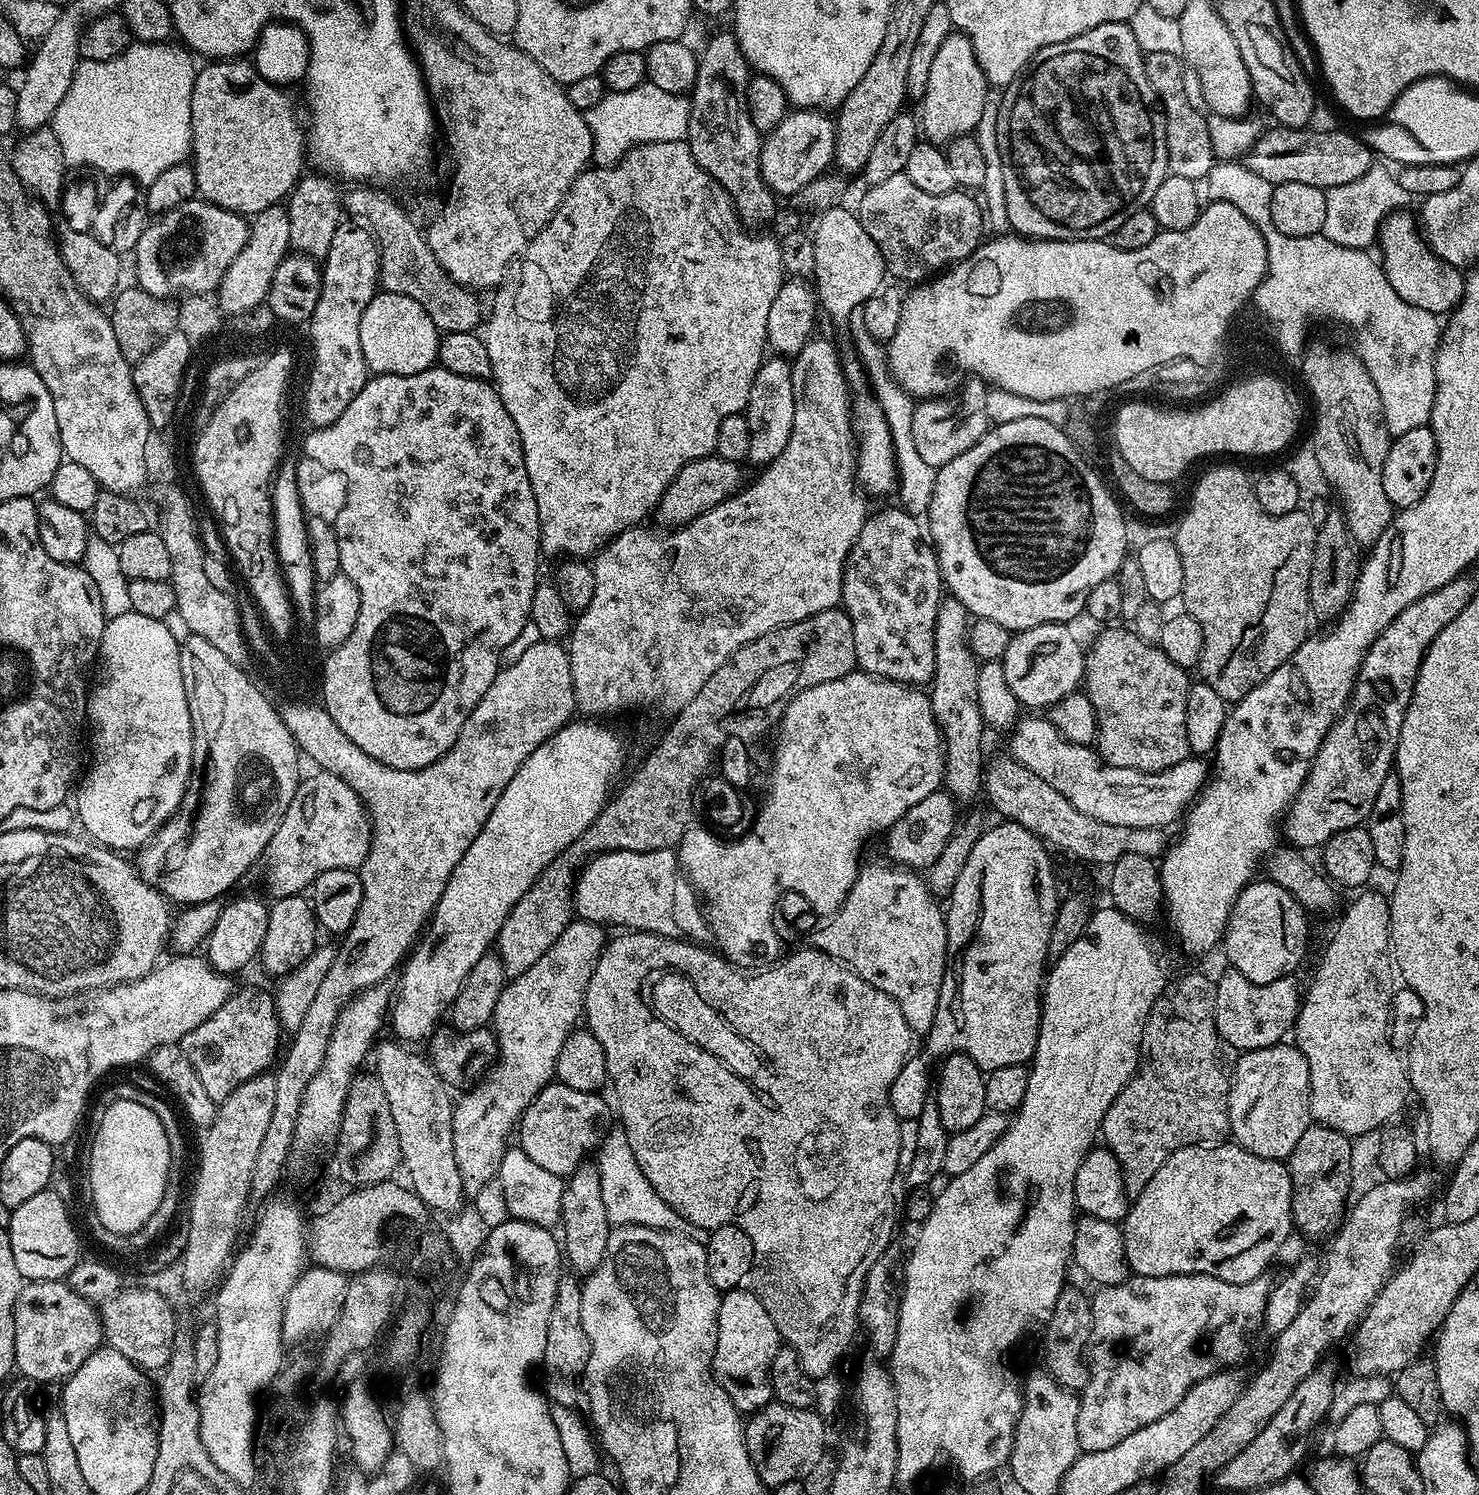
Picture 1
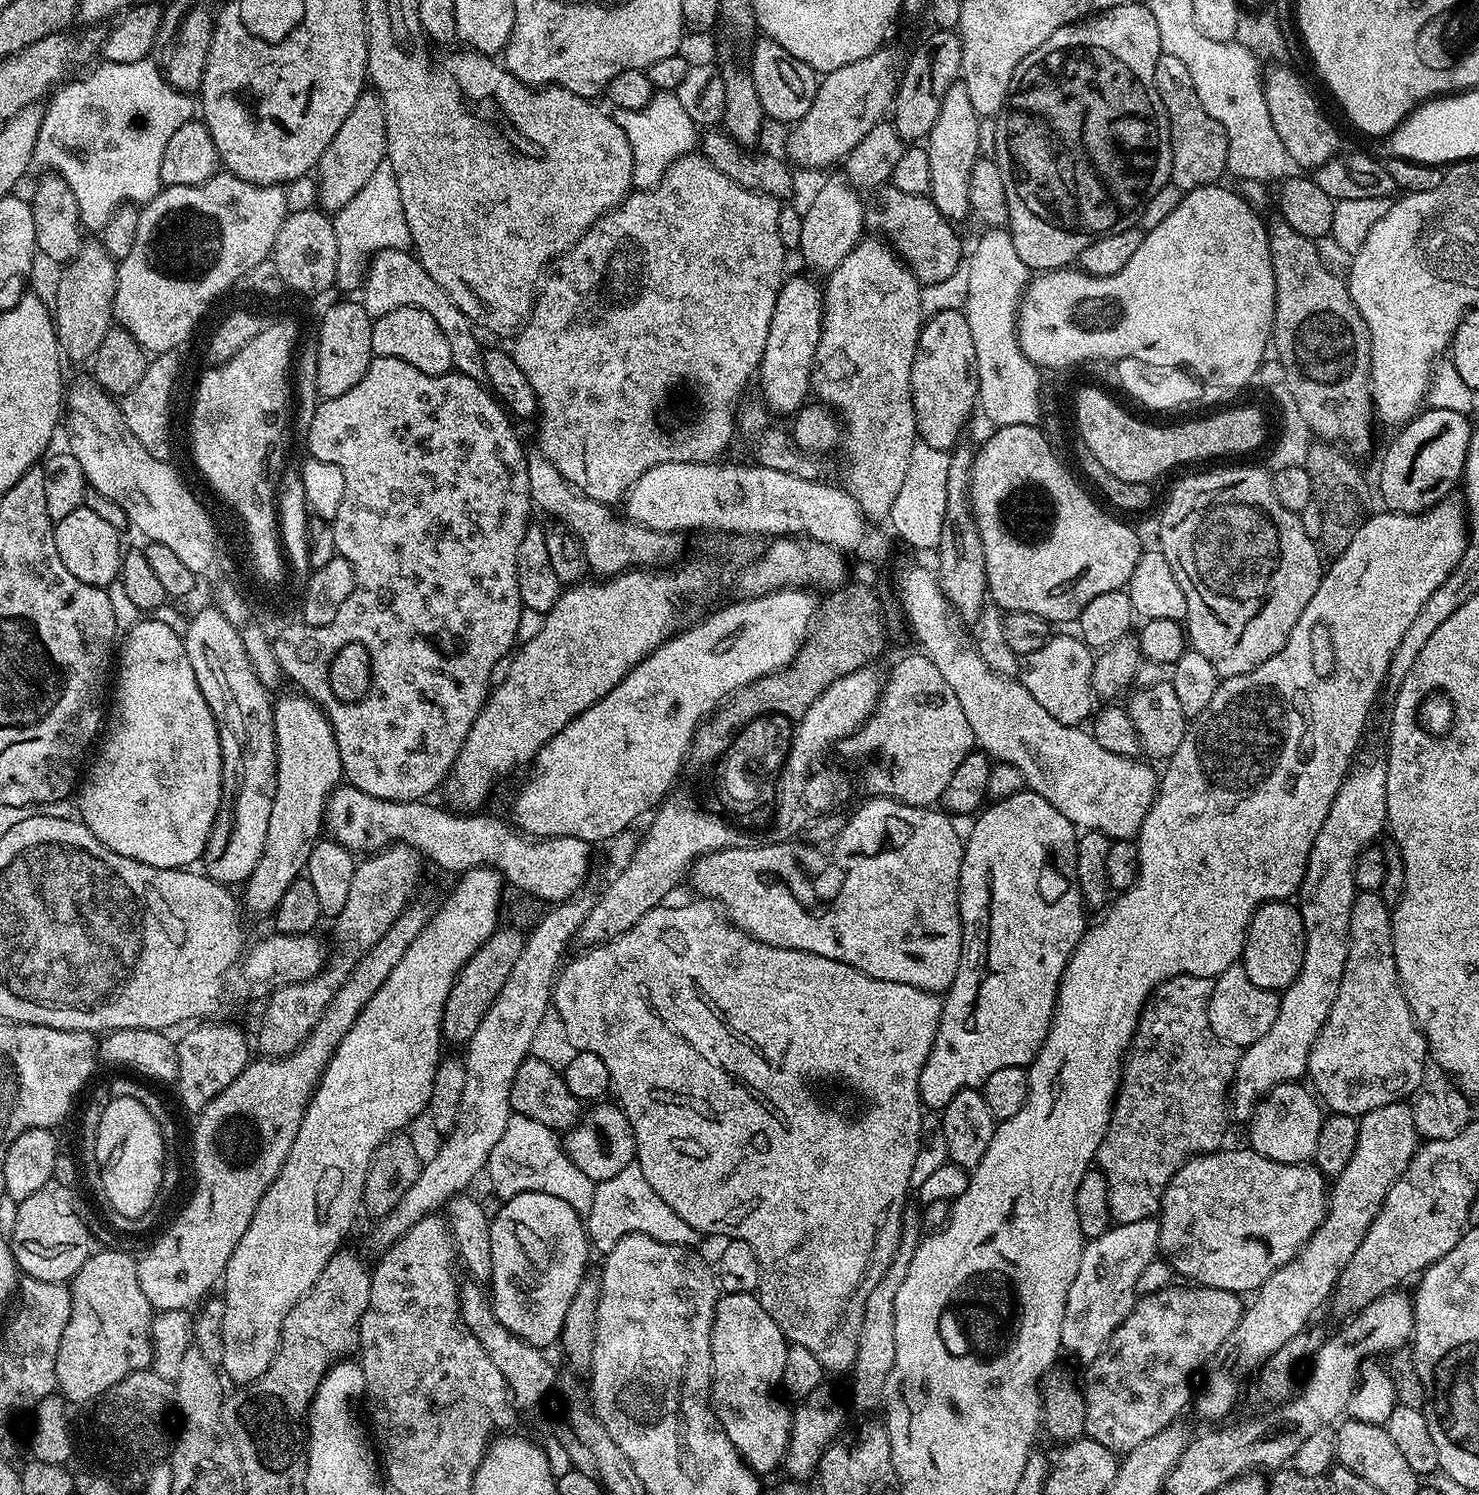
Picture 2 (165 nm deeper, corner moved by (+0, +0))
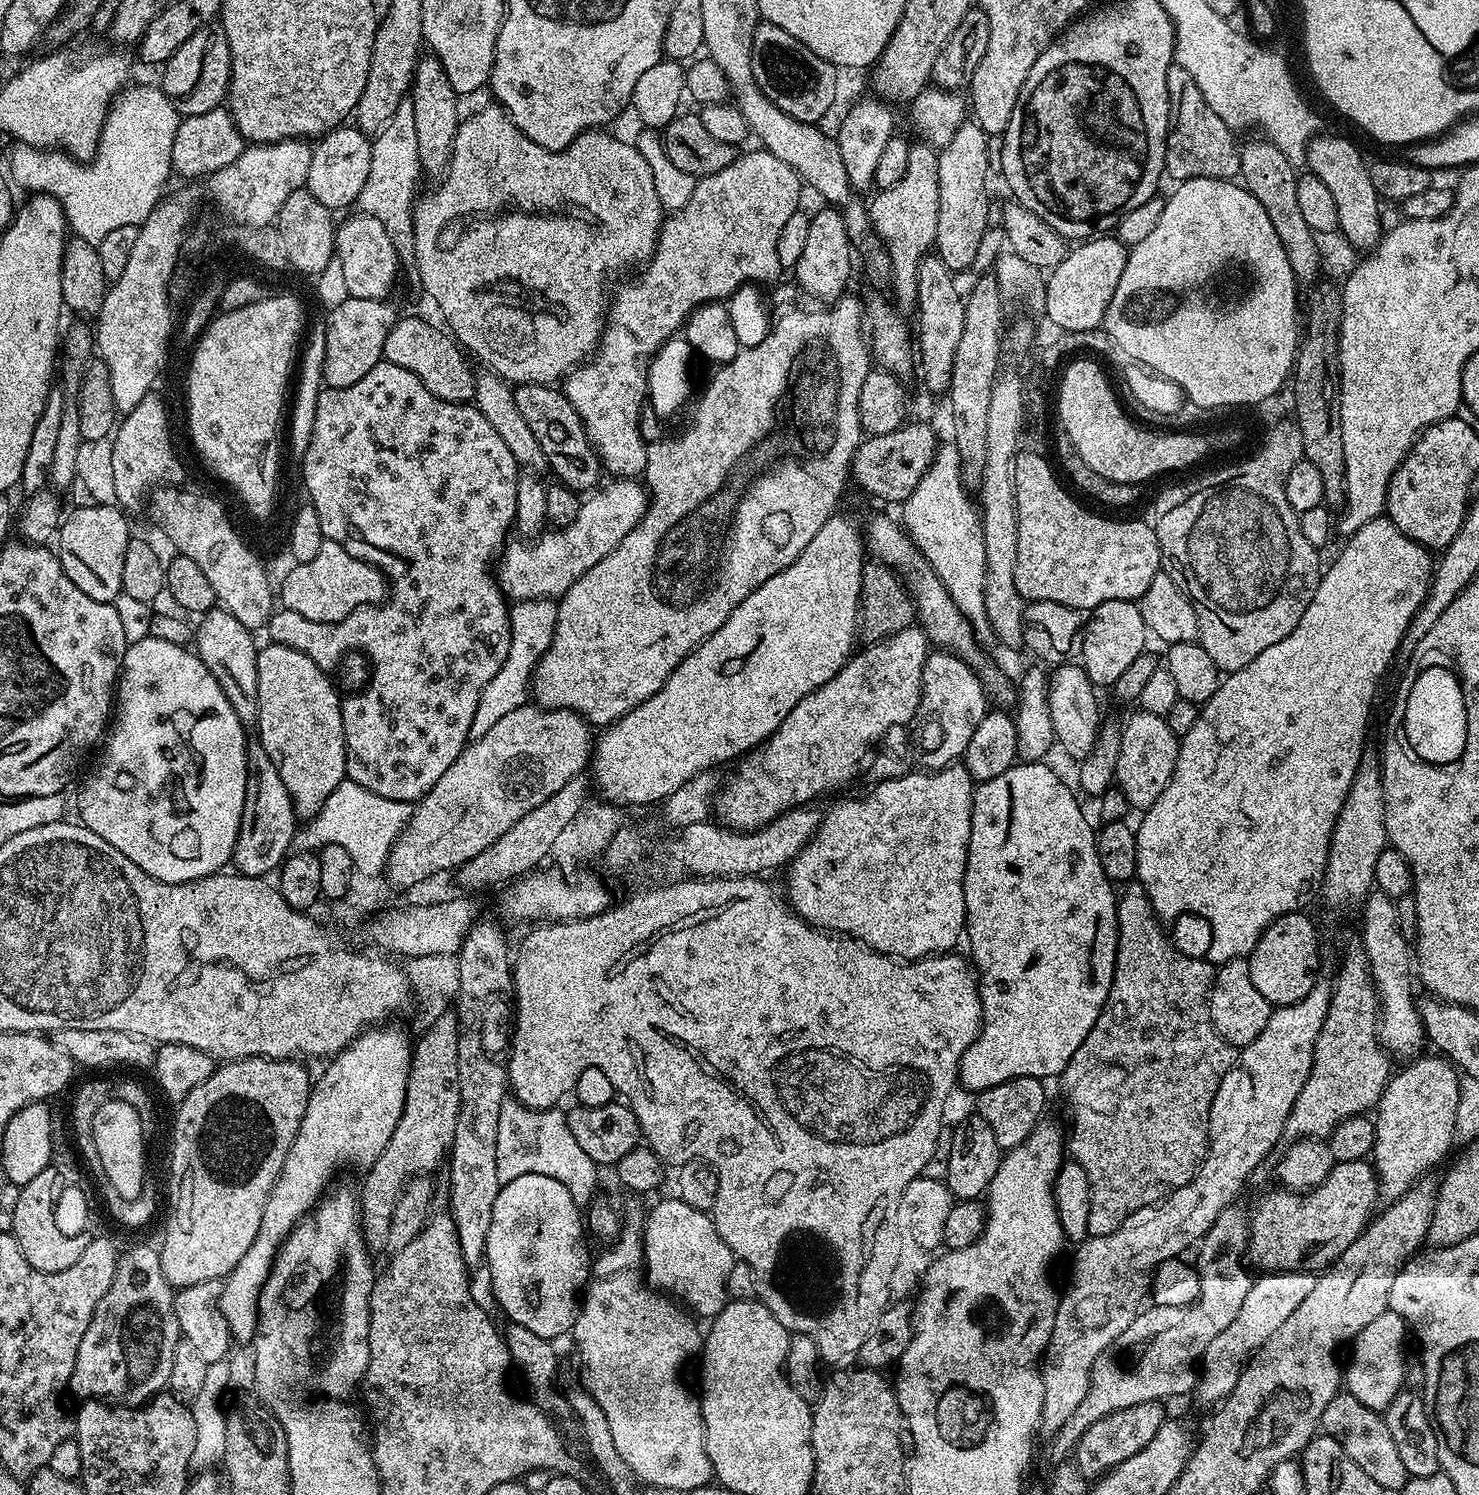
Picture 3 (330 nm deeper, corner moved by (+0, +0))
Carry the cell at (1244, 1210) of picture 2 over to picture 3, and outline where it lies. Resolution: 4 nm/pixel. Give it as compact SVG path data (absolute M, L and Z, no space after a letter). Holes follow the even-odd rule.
M1368 1160L1333 1163L1330 1174L1326 1174L1324 1183L1317 1188L1309 1188L1301 1195L1299 1191L1277 1187L1277 1192L1268 1192L1256 1204L1256 1213L1250 1216L1250 1243L1247 1255L1252 1255L1251 1263L1257 1264L1260 1270L1269 1272L1310 1272L1319 1273L1332 1264L1354 1238L1364 1233L1373 1219L1372 1207L1378 1201L1378 1185L1375 1167Z

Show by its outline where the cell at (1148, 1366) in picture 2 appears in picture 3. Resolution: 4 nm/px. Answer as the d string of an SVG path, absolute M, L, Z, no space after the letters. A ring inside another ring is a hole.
M1159 1403L1138 1404L1123 1408L1094 1422L1081 1436L1076 1444L1074 1462L1080 1468L1085 1478L1096 1478L1108 1471L1109 1468L1126 1462L1126 1458L1134 1458L1147 1444L1158 1434L1158 1430L1164 1424L1166 1413Z

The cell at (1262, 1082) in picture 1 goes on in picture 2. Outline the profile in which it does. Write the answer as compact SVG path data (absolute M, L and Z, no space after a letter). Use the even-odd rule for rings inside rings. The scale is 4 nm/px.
M1289 1082L1271 1088L1268 1095L1256 1105L1247 1125L1247 1143L1255 1152L1274 1162L1307 1164L1316 1155L1318 1134L1324 1124L1324 1116L1317 1097L1302 1085L1300 1082Z

